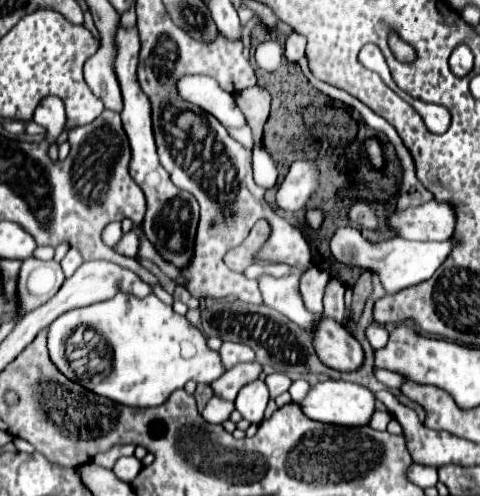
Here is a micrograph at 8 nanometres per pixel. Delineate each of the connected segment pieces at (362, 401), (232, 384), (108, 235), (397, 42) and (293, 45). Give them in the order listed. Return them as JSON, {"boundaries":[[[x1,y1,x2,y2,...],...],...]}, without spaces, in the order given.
{"boundaries":[[[327,379,313,385,305,395,305,399,299,401,299,407,313,421,335,425,367,425,371,413,375,411,375,395,367,387,361,387,357,383]],[[255,361,241,363,241,365,235,365,233,369,225,371,219,379,215,379,211,383,211,389,219,399,235,401,239,389,245,387,249,381,255,381,259,377,259,373,261,373,261,365,257,365]],[[113,221,113,223,109,223,109,225,105,227,105,231,103,231,103,241,105,241,107,245,111,245,111,247,115,247,115,245,121,241,121,237,123,237,121,221]],[[389,33,389,47,395,53,395,57,403,63,411,63,417,59,417,51,409,43,405,43,397,33]],[[293,33,287,37,287,43,285,43,285,57,291,62,297,62,299,59,305,56,307,41,305,37]]]}

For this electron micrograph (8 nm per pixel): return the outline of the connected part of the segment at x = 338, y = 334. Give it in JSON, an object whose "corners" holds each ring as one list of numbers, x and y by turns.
{"corners":[[321,321,313,343,321,361,337,371,357,371,365,363,365,353,359,341,337,321]]}

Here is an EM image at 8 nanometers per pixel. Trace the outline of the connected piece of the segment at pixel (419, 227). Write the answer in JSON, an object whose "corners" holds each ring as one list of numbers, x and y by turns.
{"corners":[[429,201,417,209,395,211,389,215,391,227,399,237,415,241,445,241,455,233,457,213,451,203]]}

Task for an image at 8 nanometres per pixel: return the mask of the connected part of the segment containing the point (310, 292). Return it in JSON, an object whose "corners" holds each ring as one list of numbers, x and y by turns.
{"corners":[[311,267,301,279,301,293,303,293,305,305,309,305,313,313,323,311,323,293,327,283,329,283,329,275,325,271,319,271,317,267]]}

